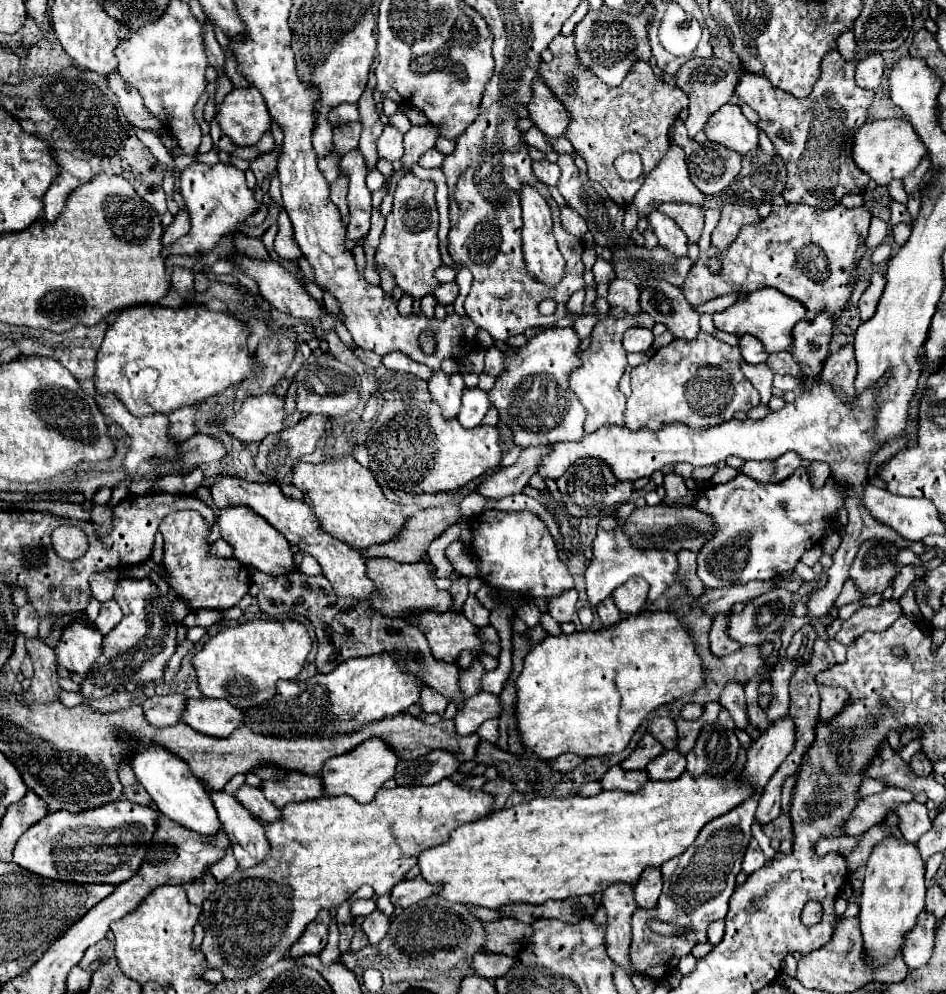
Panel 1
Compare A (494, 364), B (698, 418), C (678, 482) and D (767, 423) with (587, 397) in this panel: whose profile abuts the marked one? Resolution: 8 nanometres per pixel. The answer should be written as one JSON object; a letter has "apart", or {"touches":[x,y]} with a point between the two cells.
{"A":"apart","B":{"touches":[624,411]},"C":"apart","D":{"touches":[602,426]}}

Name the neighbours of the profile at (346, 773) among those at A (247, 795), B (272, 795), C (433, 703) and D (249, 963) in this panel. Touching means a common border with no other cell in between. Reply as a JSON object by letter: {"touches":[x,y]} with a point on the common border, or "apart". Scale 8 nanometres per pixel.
{"A":"apart","B":{"touches":[321,784]},"C":"apart","D":{"touches":[354,798]}}

